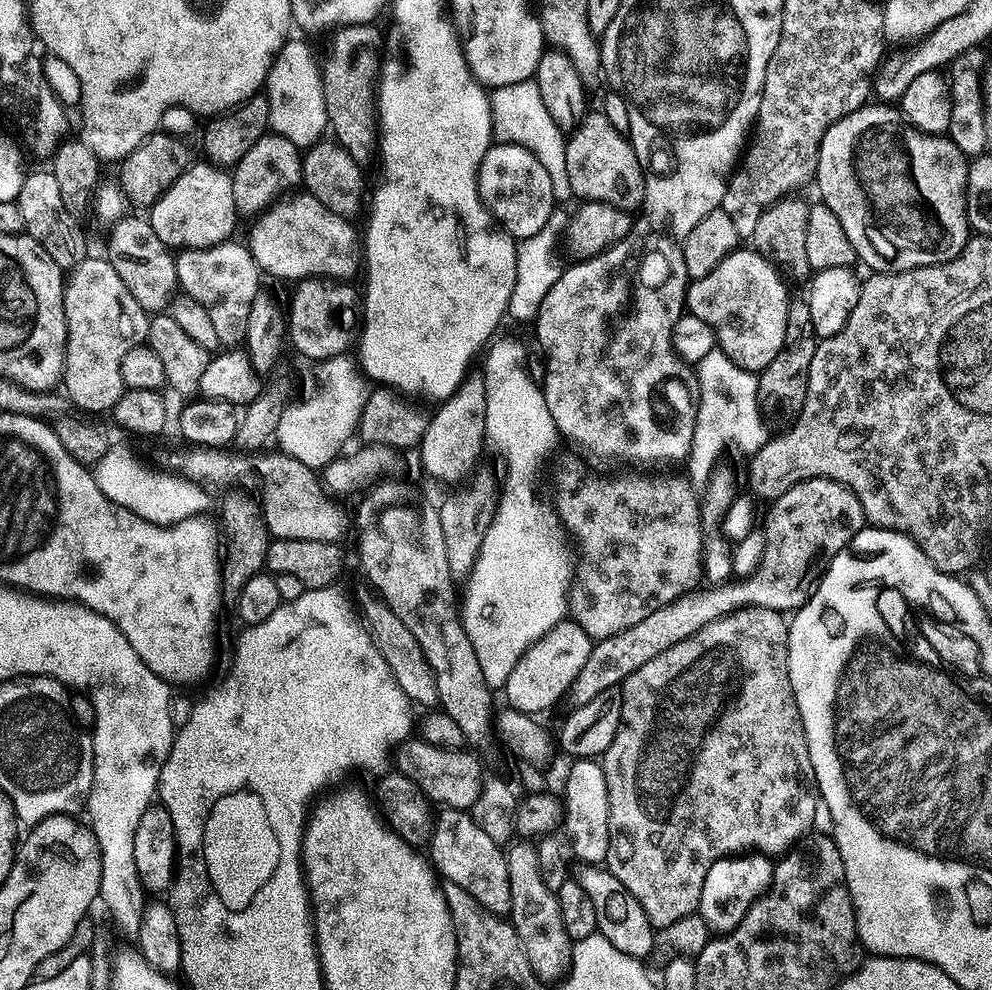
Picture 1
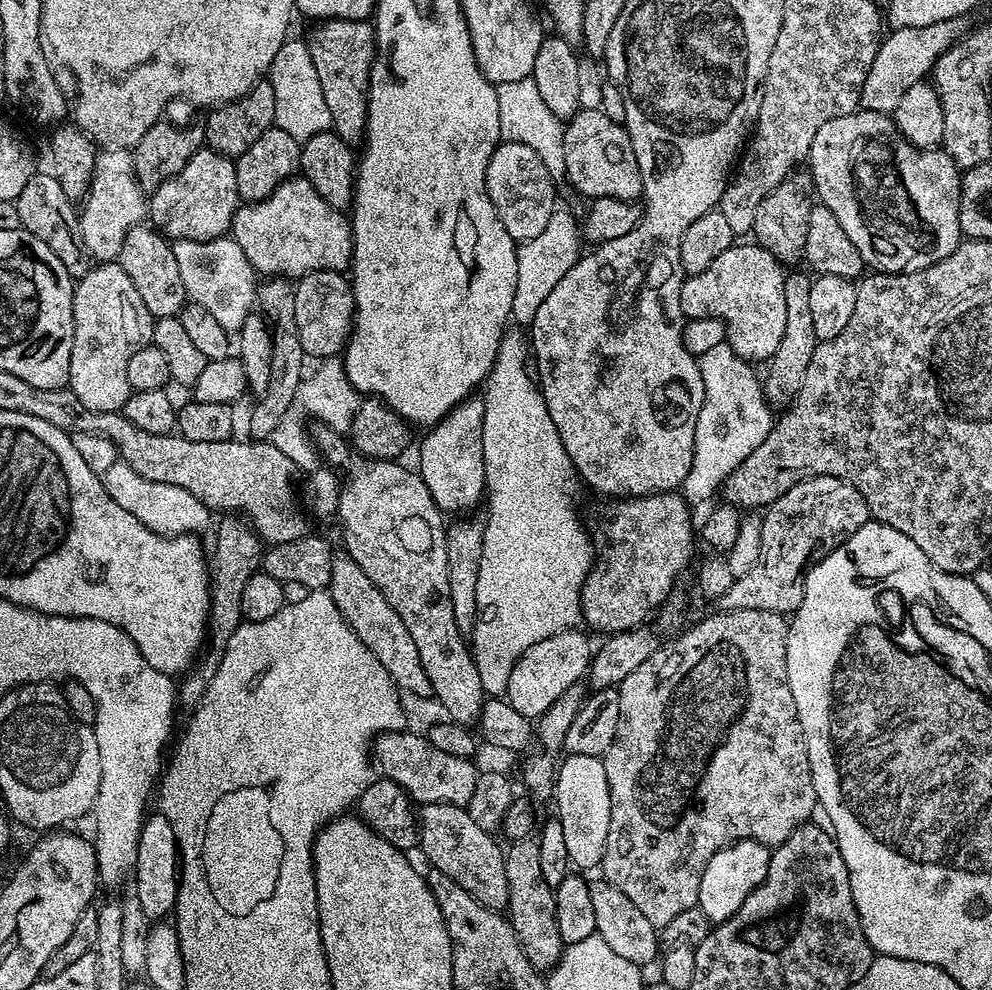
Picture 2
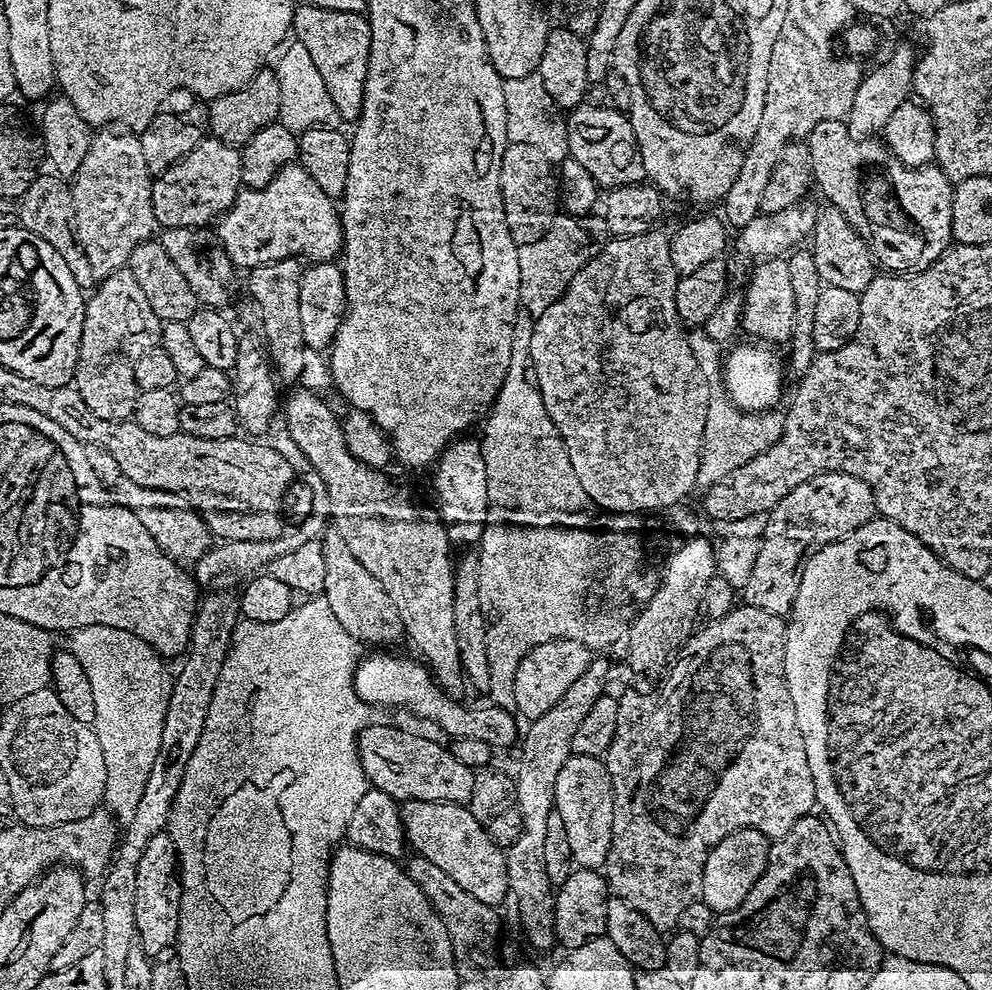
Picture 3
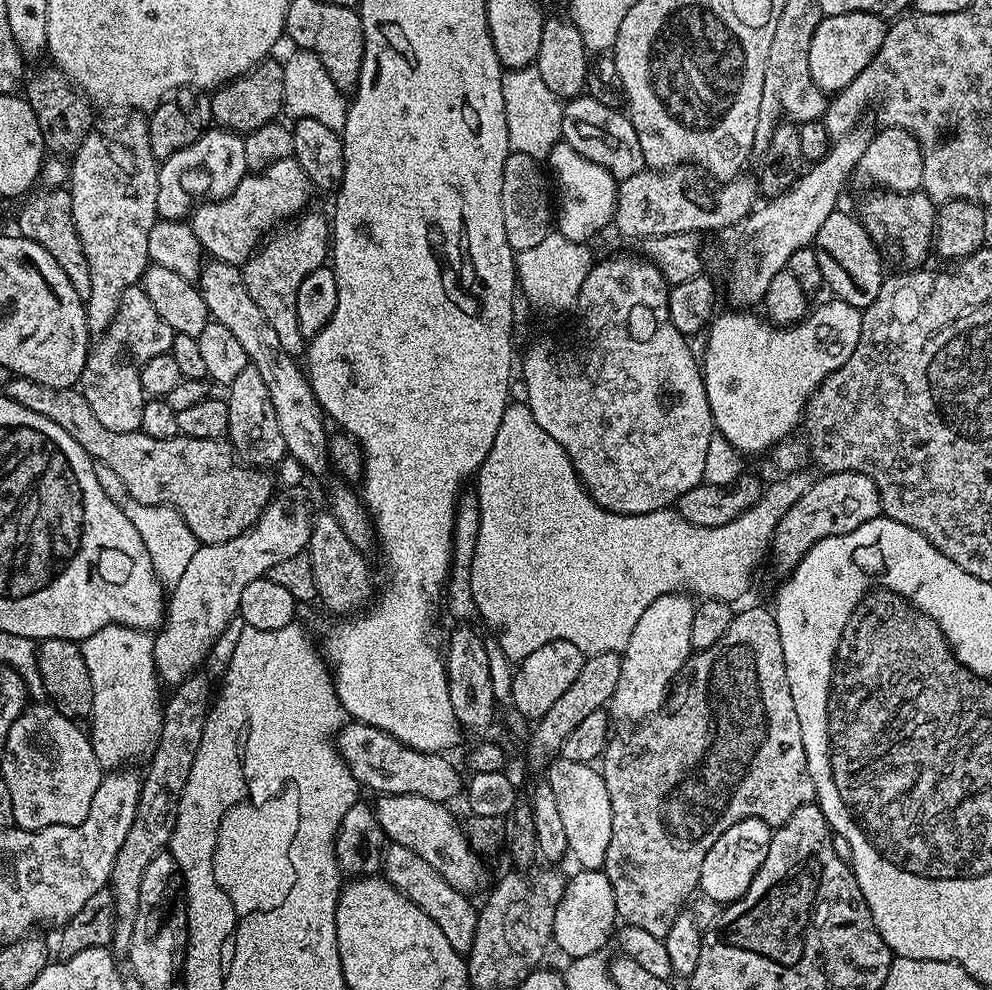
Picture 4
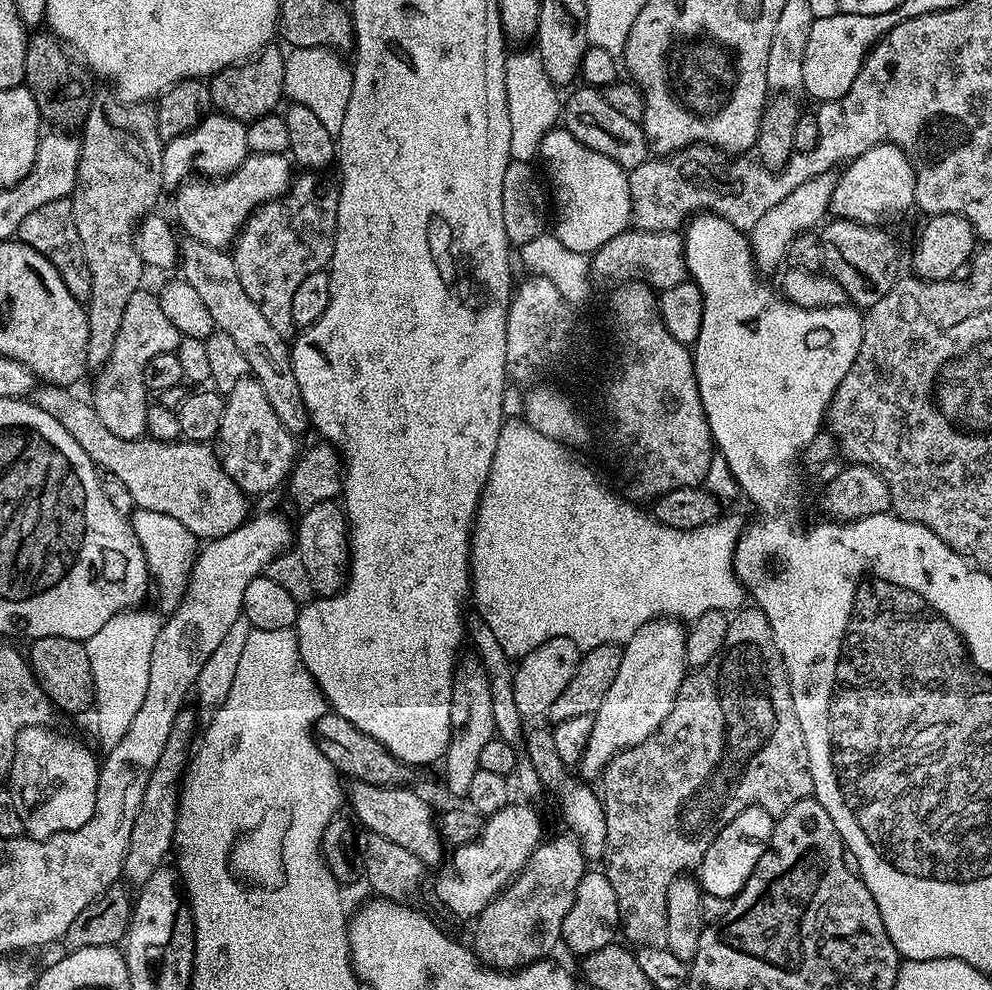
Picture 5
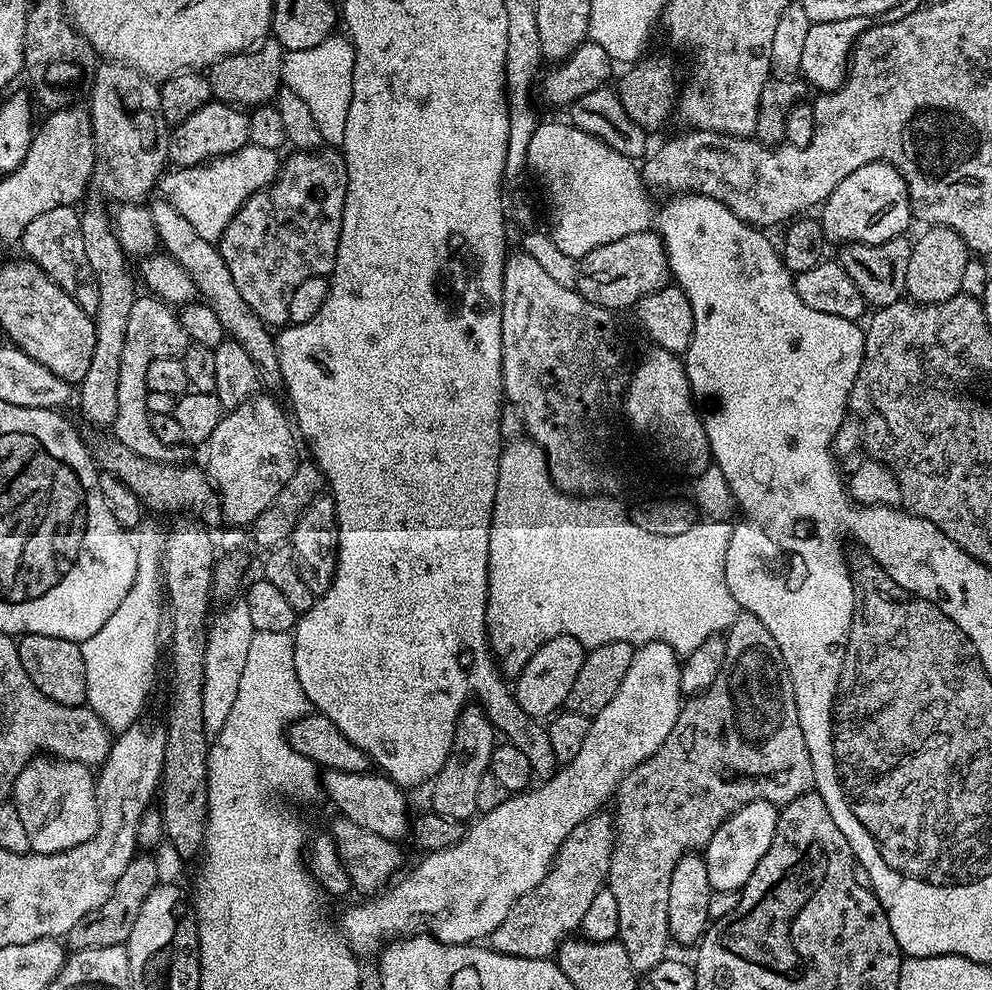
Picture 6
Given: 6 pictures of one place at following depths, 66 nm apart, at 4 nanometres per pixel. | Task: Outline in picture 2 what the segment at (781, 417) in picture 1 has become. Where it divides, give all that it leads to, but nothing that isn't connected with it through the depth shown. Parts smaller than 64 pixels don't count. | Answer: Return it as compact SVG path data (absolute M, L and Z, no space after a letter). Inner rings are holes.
M792 270L784 277L786 294L786 330L782 333L782 342L774 350L772 359L767 361L768 373L762 376L764 401L772 410L787 410L796 401L802 390L802 381L806 378L806 369L810 367L810 358L818 343L816 334L816 312L810 310L810 290L814 287L813 277L807 271Z

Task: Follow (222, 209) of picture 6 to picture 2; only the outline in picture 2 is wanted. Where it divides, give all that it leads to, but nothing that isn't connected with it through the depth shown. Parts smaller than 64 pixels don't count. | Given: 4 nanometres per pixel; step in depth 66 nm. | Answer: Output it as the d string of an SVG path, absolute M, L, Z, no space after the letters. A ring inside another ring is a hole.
M300 174L282 181L265 200L237 207L230 236L238 242L250 266L269 277L299 278L308 272L344 272L352 263L349 217L328 205Z

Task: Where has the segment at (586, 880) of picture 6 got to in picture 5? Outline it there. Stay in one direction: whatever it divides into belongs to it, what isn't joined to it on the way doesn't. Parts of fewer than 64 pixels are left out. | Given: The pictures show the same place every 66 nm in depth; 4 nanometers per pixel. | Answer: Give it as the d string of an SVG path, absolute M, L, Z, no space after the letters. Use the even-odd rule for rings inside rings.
M565 834L556 836L553 840L545 839L533 852L523 872L475 919L476 929L472 932L470 947L481 965L497 970L515 970L525 968L535 960L551 957L556 944L558 948L561 943L562 922L566 922L566 914L570 914L570 906L574 906L574 898L585 871L586 857L575 836Z

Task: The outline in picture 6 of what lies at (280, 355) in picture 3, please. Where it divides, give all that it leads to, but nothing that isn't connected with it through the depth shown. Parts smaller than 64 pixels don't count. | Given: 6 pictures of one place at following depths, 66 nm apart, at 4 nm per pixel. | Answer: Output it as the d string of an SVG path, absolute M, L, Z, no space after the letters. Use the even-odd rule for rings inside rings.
M324 146L315 151L296 150L292 154L289 160L281 163L275 180L255 192L240 207L238 214L234 214L218 241L226 270L230 270L230 278L234 286L238 286L238 294L242 294L242 302L246 302L252 313L269 326L288 324L290 297L306 278L331 277L342 234L342 210L348 185L343 151Z

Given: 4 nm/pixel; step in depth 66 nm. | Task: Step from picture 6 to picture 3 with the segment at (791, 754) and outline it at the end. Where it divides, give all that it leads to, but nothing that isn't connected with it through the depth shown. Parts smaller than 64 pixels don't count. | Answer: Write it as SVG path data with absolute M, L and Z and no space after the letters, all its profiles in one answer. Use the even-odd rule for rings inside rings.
M741 603L722 618L705 625L705 628L704 625L697 627L688 637L683 648L671 661L670 667L663 673L664 681L657 692L628 692L619 697L618 726L606 753L614 798L614 826L602 875L615 899L624 900L630 906L634 906L638 914L645 916L655 928L661 930L675 929L686 906L701 899L704 863L714 846L718 846L718 842L743 828L758 830L768 837L769 841L777 840L782 838L782 834L788 833L790 826L794 826L798 818L809 815L817 807L814 778L810 774L810 762L806 758L806 742L798 726L794 698L790 698L790 686L786 682L784 663L788 629L785 617L766 614L766 610L758 610L754 606Z

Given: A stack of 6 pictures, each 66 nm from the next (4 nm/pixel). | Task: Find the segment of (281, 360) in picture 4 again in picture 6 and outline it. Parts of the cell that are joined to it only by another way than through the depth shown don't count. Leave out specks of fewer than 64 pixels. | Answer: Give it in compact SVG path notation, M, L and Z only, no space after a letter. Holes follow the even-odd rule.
M156 198L156 201L151 201L150 207L163 251L173 256L188 271L190 278L196 284L199 295L208 296L206 304L214 310L218 321L222 322L225 333L231 339L237 340L246 350L246 354L250 354L250 358L254 358L254 366L260 371L263 387L279 389L282 381L273 333L268 333L271 332L269 325L263 324L252 313L250 306L242 302L242 294L238 294L238 286L234 286L230 278L230 270L226 270L226 262L222 258L219 247L213 241L201 238L194 231L194 226L190 226L190 222L186 222L186 218L182 218L182 214L174 210L169 200Z

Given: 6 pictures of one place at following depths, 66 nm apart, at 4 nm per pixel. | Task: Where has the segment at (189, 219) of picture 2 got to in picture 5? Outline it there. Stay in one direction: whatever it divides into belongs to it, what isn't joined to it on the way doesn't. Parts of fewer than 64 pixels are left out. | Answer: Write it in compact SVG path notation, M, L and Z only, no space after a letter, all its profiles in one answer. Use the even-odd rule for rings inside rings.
M209 114L201 119L198 126L194 126L194 130L167 141L162 154L164 188L175 189L193 174L203 174L212 178L217 174L233 172L250 155L246 142L247 129L248 124L245 121L235 120L223 114Z

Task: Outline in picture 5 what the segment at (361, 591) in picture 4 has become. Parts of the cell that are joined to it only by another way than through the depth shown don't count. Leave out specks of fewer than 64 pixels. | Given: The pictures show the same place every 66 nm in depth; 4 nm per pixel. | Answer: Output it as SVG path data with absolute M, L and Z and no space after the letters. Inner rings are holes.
M336 500L318 501L303 510L300 525L294 528L294 548L306 566L306 574L317 597L335 596L346 584L346 569L350 563L350 536L344 509Z

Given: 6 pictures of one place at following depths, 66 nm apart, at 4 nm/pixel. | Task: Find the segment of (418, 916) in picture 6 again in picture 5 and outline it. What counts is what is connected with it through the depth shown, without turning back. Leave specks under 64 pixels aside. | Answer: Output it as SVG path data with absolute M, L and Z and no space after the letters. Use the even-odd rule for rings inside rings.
M657 618L648 624L643 624L628 639L628 643L623 645L622 663L618 666L618 675L614 678L614 686L610 686L606 698L602 698L602 706L598 706L596 715L592 717L594 730L591 731L590 742L578 765L578 771L588 779L585 781L599 781L603 777L604 769L617 754L646 742L660 729L662 722L666 722L670 710L674 710L676 695L680 693L686 675L685 635L685 629L677 621L671 618ZM509 802L484 821L480 836L451 853L452 868L441 867L436 880L436 900L460 920L476 918L523 872L533 852L540 847L544 828L535 807Z

